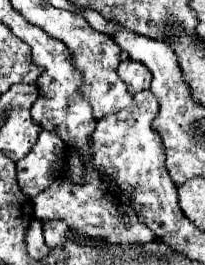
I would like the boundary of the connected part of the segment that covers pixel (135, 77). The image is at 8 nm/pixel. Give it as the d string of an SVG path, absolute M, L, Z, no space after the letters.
M132 59L120 63L118 75L122 77L122 81L126 81L128 91L132 95L150 87L150 71L146 71L146 67L142 67L142 63L134 63Z

